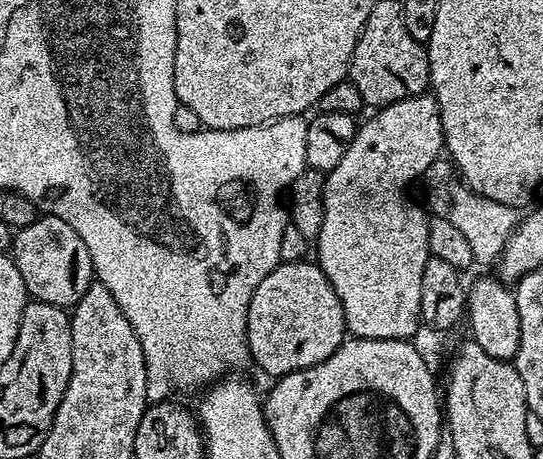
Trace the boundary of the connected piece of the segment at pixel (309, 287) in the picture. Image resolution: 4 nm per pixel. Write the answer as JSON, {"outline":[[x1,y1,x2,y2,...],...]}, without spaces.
{"outline":[[306,259,279,263,272,272,265,274,261,286,253,290,253,302,249,302,247,349,251,351,253,364,261,371,268,372,271,378,317,366,317,362,325,362,325,358,336,352,348,335,341,298,337,298,329,278,325,278,318,263,307,263]]}

